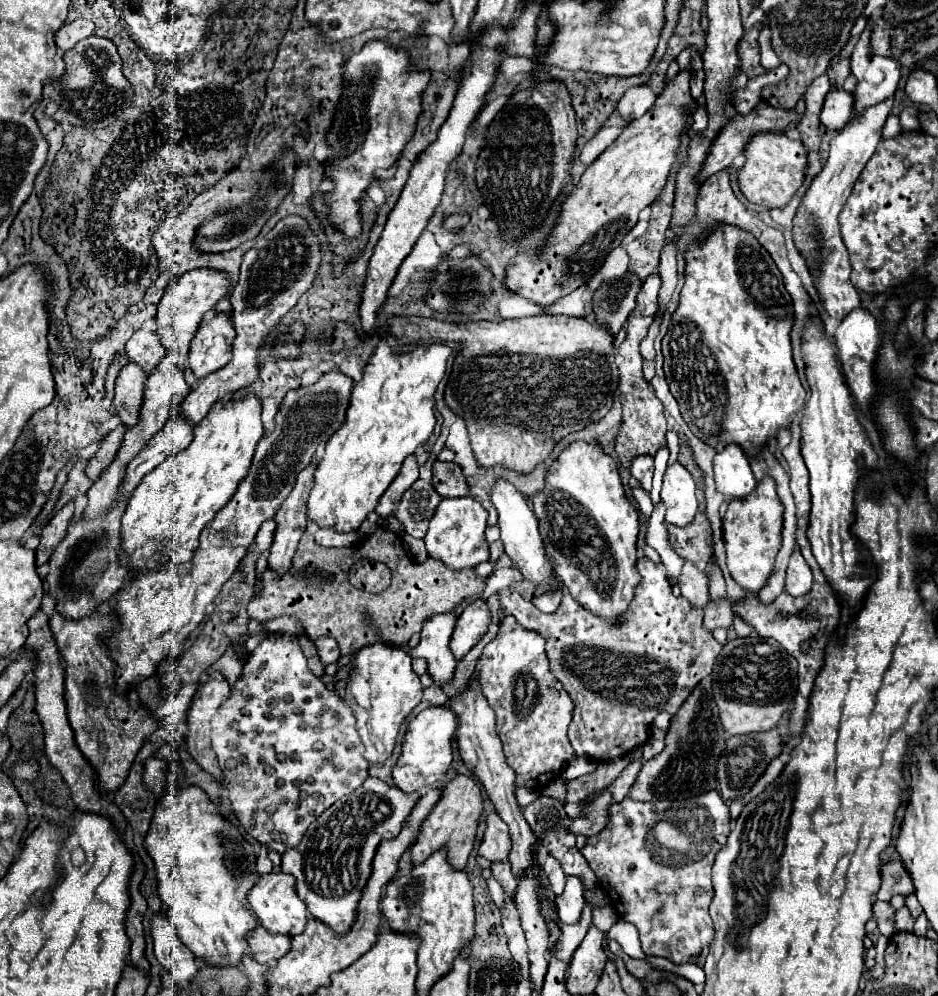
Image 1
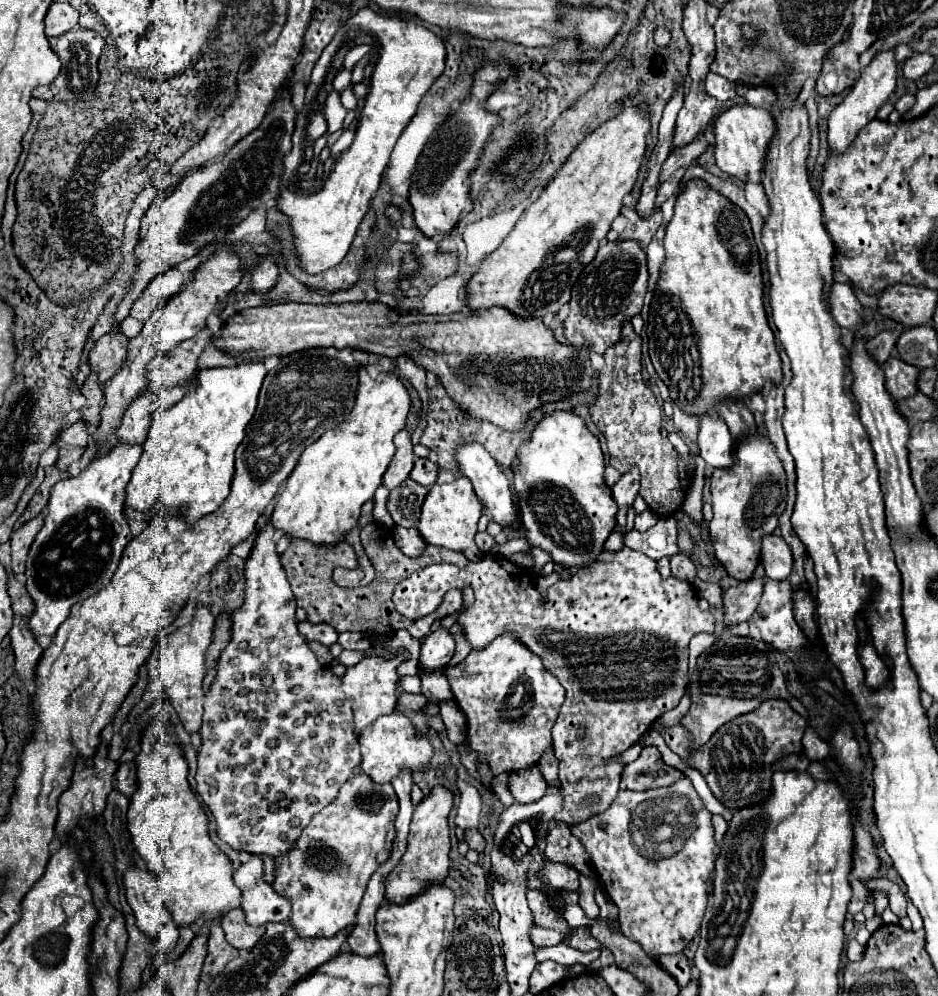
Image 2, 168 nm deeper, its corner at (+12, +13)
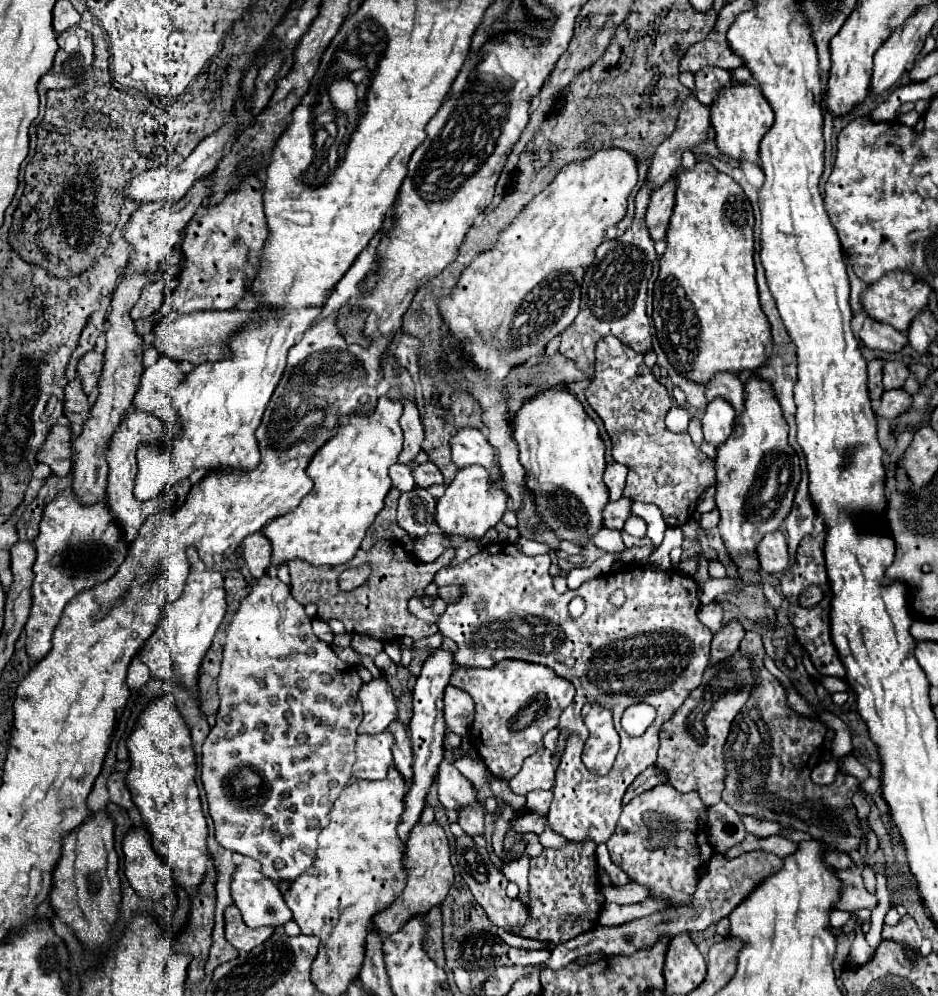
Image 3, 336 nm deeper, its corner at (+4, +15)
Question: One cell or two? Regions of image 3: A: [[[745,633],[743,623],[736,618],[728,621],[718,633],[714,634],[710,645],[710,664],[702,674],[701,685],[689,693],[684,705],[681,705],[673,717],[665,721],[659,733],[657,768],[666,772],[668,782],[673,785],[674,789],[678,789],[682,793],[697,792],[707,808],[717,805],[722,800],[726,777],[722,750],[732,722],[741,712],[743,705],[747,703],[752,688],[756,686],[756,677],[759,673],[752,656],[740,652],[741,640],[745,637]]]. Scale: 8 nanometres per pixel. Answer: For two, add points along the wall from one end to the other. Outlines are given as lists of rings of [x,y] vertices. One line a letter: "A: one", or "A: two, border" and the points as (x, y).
A: two, border (739, 650), (737, 649), (730, 655), (710, 664)

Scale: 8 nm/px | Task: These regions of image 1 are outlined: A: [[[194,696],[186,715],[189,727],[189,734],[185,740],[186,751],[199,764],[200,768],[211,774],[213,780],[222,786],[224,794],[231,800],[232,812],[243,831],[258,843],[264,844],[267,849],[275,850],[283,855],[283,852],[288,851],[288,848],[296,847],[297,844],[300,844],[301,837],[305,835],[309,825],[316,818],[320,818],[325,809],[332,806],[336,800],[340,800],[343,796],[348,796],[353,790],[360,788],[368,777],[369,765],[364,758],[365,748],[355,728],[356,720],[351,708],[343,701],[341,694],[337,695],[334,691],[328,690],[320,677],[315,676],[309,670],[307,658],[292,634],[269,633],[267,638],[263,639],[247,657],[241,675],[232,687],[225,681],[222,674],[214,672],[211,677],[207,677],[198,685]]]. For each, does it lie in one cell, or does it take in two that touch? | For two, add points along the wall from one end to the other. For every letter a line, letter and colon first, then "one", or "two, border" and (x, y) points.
A: two, border (232, 687), (229, 696), (217, 708), (210, 721), (209, 739), (223, 776), (222, 786)

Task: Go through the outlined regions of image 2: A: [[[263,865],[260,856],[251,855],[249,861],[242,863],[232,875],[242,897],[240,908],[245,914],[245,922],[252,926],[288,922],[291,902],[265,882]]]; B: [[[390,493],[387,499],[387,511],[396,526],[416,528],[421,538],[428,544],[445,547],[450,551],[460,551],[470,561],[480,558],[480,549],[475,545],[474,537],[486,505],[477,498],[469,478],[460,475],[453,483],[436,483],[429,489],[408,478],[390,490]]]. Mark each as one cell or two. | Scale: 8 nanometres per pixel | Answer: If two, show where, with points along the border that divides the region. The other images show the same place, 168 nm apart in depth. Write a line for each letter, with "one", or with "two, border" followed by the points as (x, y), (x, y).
A: one
B: two, border (429, 489), (422, 502), (416, 527)

